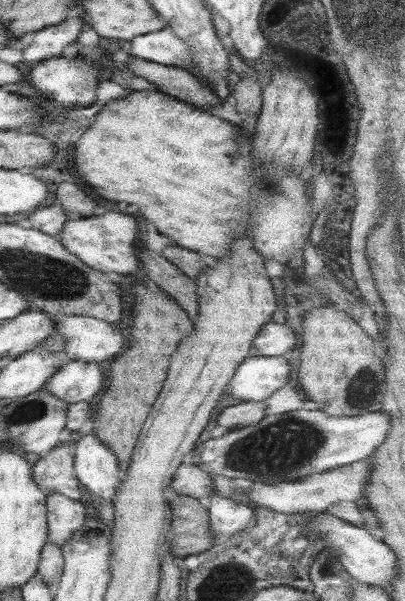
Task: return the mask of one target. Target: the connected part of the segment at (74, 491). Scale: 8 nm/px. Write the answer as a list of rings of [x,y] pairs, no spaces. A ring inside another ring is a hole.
[[[58,443],[49,452],[40,455],[31,467],[31,478],[45,496],[56,492],[71,500],[81,500],[79,482],[73,470],[73,445],[74,443]]]

